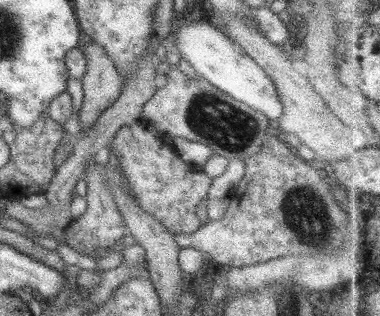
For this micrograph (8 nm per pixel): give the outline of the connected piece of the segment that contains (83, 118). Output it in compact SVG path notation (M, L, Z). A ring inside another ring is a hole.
M83 37L79 48L84 53L87 69L81 80L83 99L77 112L80 131L96 122L121 93L123 87L120 74L114 63L105 55L102 47Z

